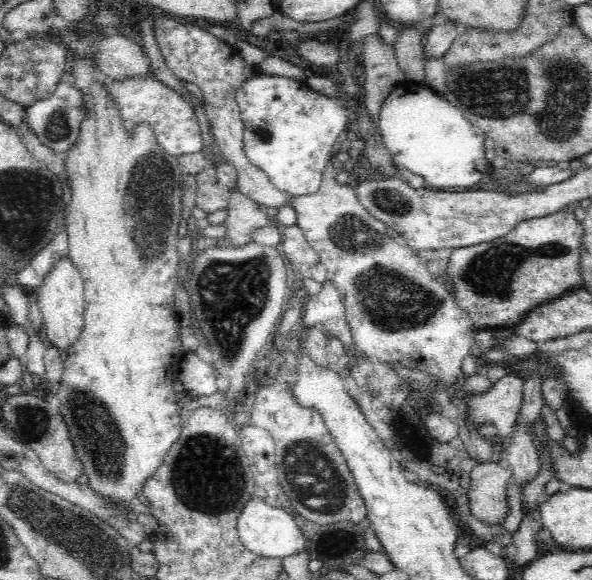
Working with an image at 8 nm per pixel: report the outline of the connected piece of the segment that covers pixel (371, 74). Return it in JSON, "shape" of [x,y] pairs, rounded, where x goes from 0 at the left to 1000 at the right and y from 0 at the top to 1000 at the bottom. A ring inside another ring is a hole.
{"shape":[[[622,59],[611,66],[613,69],[613,90],[610,90],[615,110],[617,110],[617,134],[615,153],[617,164],[610,164],[610,172],[613,174],[613,183],[620,186],[623,191],[623,198],[627,198],[627,205],[630,205],[630,212],[633,212],[633,219],[639,221],[640,214],[640,191],[645,188],[650,167],[655,167],[660,159],[669,153],[671,145],[684,141],[684,133],[681,122],[674,116],[674,107],[666,95],[666,81],[660,81],[657,76],[647,71],[647,66],[637,59]]]}

